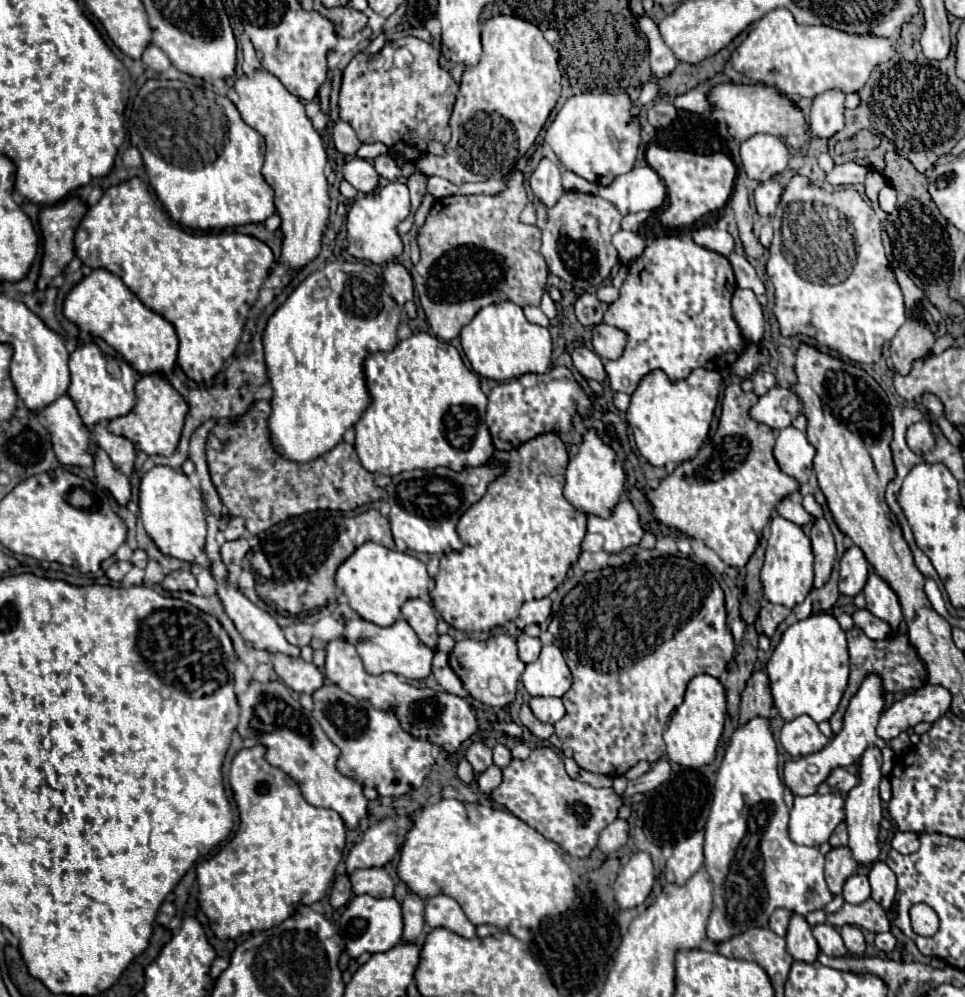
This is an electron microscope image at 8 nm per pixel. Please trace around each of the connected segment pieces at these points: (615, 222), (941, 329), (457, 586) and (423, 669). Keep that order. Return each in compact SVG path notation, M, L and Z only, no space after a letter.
M565 192L555 206L545 206L539 202L535 206L537 222L541 230L541 254L549 266L549 272L561 280L583 288L585 292L595 292L611 274L619 256L611 246L611 236L621 228L621 214L611 206L611 202L581 192Z
M893 260L893 270L895 270L897 282L899 282L901 290L903 290L903 298L905 298L905 318L907 318L907 320L905 320L905 324L899 328L899 332L895 334L895 338L891 340L889 352L891 352L891 360L893 360L895 370L899 370L901 374L907 374L907 372L911 370L911 362L913 362L915 358L925 358L925 356L931 352L935 340L945 334L945 318L943 318L943 314L927 300L925 292L913 284L913 280L905 274L905 270L899 266L897 260Z
M541 434L511 452L495 452L495 458L507 464L507 472L499 476L487 488L485 496L459 518L457 534L463 540L463 550L447 552L441 558L435 588L429 592L433 608L441 618L449 626L465 632L503 626L517 618L523 602L549 596L549 592L563 582L569 566L577 562L579 546L585 536L587 518L573 510L573 506L563 498L569 456L557 434Z
M363 618L347 620L341 636L345 642L349 642L357 648L365 670L373 676L379 676L383 672L393 672L393 674L405 676L409 680L421 680L431 674L433 652L427 650L427 646L423 646L423 642L419 642L419 638L415 638L415 632L411 630L411 626L407 626L407 622L403 622L403 618L399 618L393 626L387 626L387 628L381 628Z

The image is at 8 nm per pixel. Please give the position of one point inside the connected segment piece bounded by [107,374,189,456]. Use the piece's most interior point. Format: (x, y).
(154, 425)

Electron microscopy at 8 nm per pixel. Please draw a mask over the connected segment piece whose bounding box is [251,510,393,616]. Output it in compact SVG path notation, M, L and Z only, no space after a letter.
M367 510L353 518L343 518L337 512L309 512L275 524L259 534L261 550L251 558L255 590L261 600L271 600L277 610L291 616L303 616L325 606L335 598L335 572L345 558L353 554L359 540L371 540L385 548L393 548L391 526L377 510Z

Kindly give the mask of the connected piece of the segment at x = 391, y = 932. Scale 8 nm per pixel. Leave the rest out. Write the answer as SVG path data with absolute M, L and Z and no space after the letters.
M355 896L343 910L339 920L339 932L345 940L347 952L351 958L361 956L363 952L387 952L399 944L403 934L403 918L401 904L395 898L373 898L373 896Z

